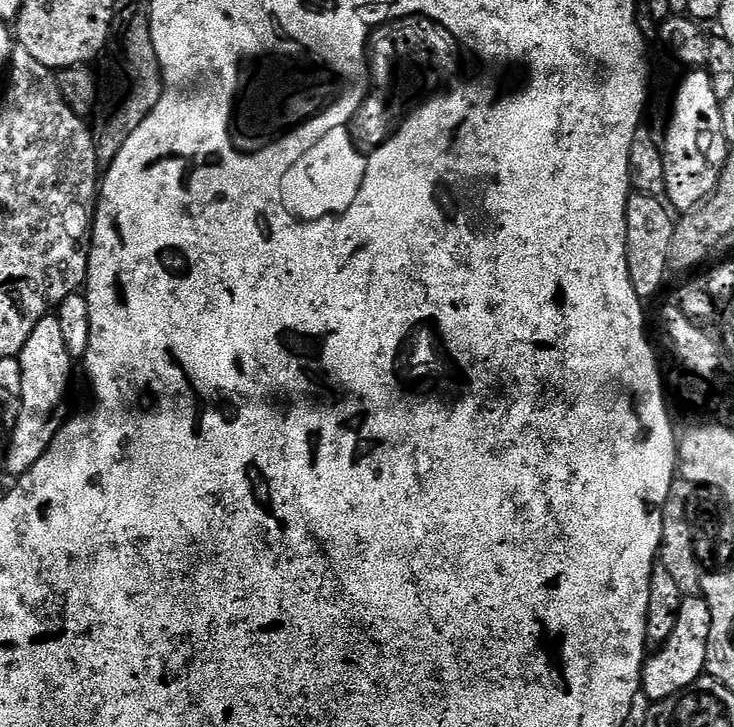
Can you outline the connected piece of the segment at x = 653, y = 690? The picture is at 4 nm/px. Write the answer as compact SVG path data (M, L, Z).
M703 595L686 596L682 602L682 610L678 610L676 615L676 625L670 634L670 638L655 649L656 652L647 657L644 661L644 675L640 678L640 686L643 695L649 696L652 702L668 702L673 698L691 688L695 680L699 680L705 675L708 663L706 662L706 650L710 642L710 606L704 601Z

